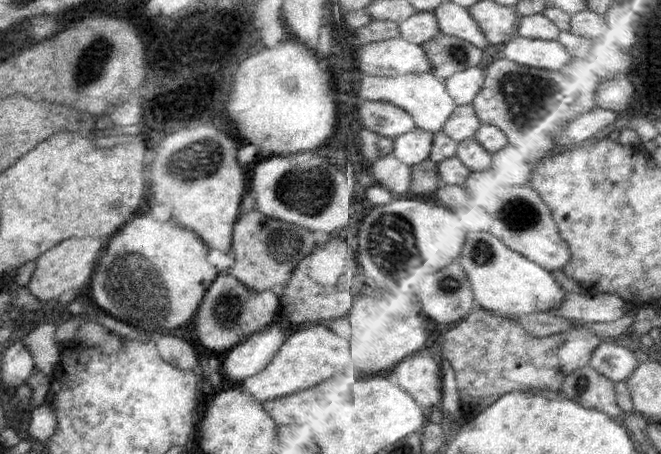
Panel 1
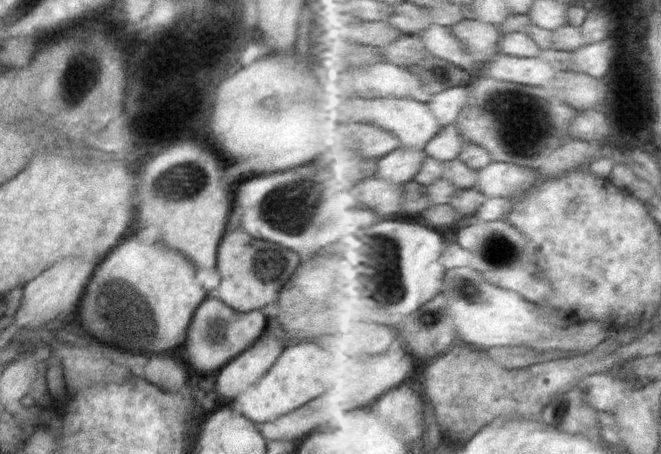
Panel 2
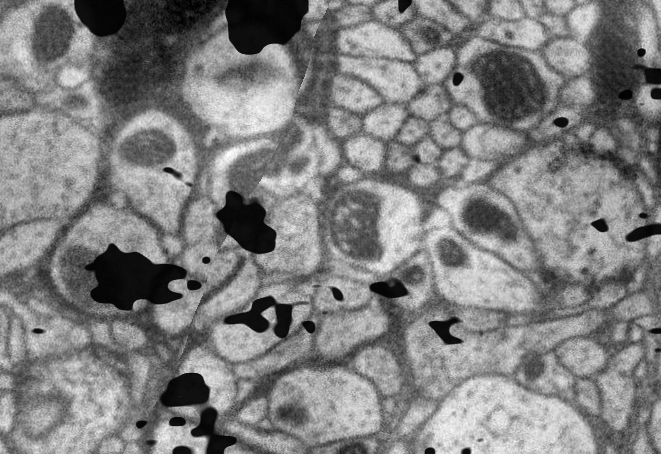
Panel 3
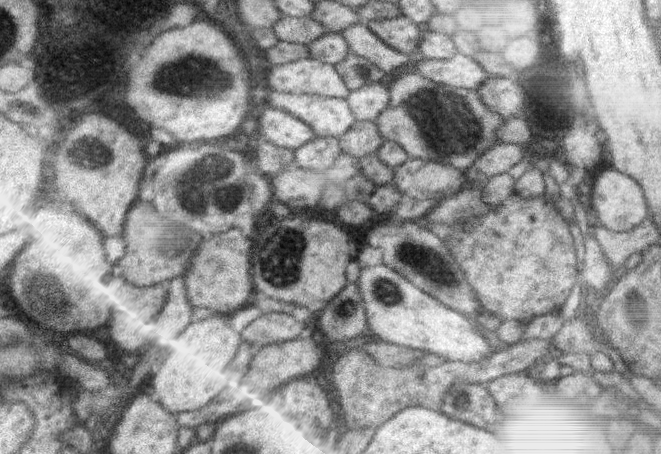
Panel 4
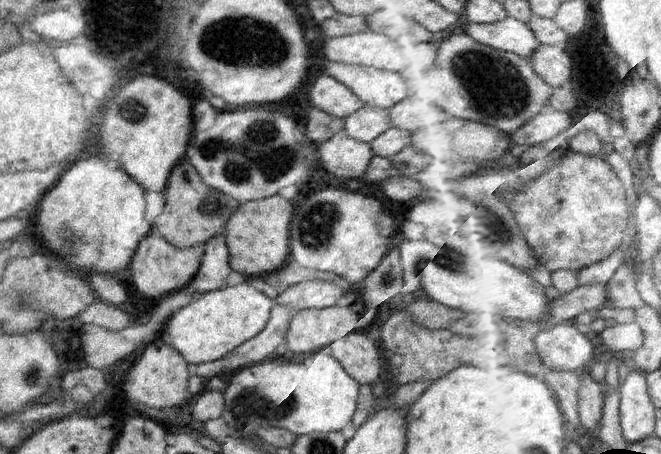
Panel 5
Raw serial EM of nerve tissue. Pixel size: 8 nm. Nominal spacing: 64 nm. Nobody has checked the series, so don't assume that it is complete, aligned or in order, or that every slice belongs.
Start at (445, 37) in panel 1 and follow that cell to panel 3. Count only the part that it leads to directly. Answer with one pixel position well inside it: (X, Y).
(425, 35)

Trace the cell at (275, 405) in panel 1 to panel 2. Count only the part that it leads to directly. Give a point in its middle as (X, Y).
(321, 415)

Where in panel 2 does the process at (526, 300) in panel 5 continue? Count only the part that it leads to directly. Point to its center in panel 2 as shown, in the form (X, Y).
(487, 317)

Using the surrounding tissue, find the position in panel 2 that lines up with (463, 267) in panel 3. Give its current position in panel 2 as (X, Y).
(487, 306)

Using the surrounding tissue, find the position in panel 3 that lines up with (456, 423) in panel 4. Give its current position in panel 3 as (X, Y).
(529, 386)

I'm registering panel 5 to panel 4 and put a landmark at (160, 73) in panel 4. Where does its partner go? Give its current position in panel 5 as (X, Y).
(209, 36)

